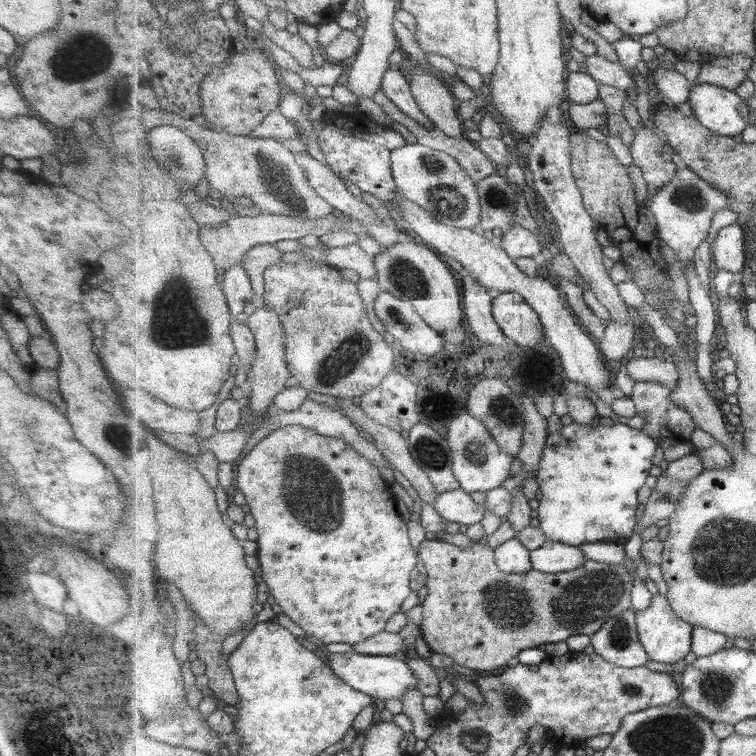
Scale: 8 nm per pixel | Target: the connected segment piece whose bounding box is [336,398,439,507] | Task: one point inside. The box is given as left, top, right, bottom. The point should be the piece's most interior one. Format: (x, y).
(392, 444)

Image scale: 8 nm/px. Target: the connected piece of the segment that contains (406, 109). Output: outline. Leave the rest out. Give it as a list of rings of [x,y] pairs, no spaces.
[[[389,69],[383,78],[382,89],[408,119],[417,120],[427,128],[436,128],[435,123],[419,108],[419,103],[415,101],[412,93],[412,86],[401,72]]]

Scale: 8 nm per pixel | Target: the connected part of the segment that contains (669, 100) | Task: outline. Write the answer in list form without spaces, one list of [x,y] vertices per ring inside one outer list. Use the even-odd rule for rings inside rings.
[[[653,63],[651,75],[653,83],[662,92],[662,101],[665,105],[675,107],[683,102],[688,102],[695,83],[689,82],[683,74],[679,74],[675,69],[668,70]]]

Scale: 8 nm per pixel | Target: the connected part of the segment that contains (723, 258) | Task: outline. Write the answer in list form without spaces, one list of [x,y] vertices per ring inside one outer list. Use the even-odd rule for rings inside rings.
[[[739,223],[723,227],[713,242],[713,256],[717,268],[729,272],[744,272],[747,262],[746,232]]]

